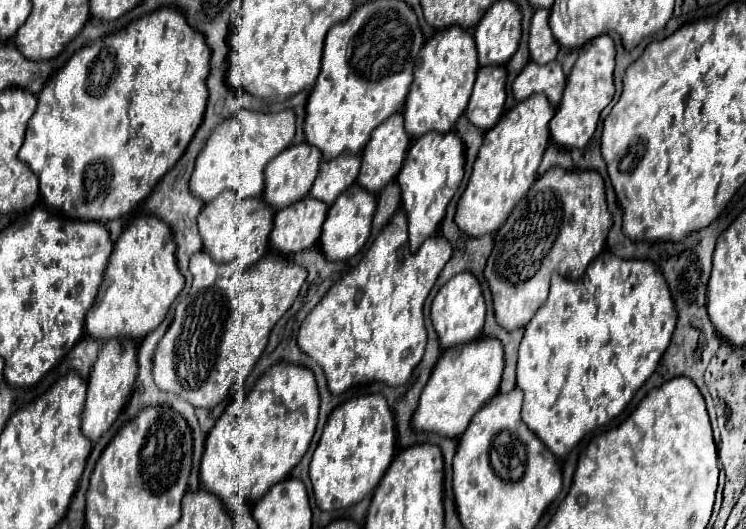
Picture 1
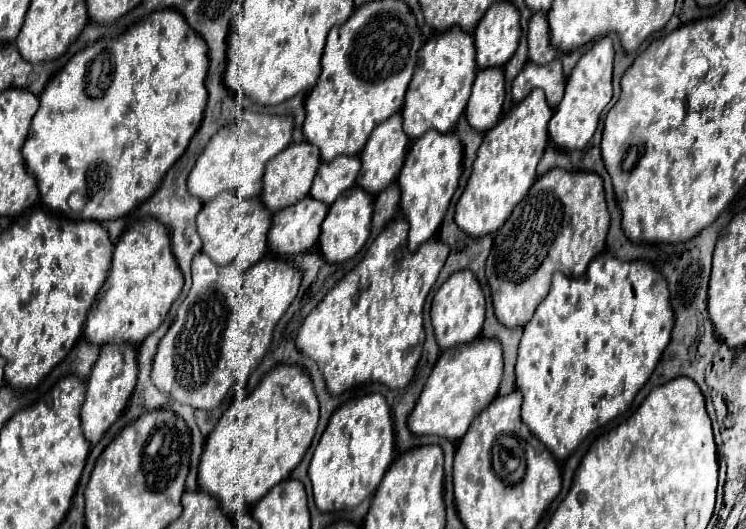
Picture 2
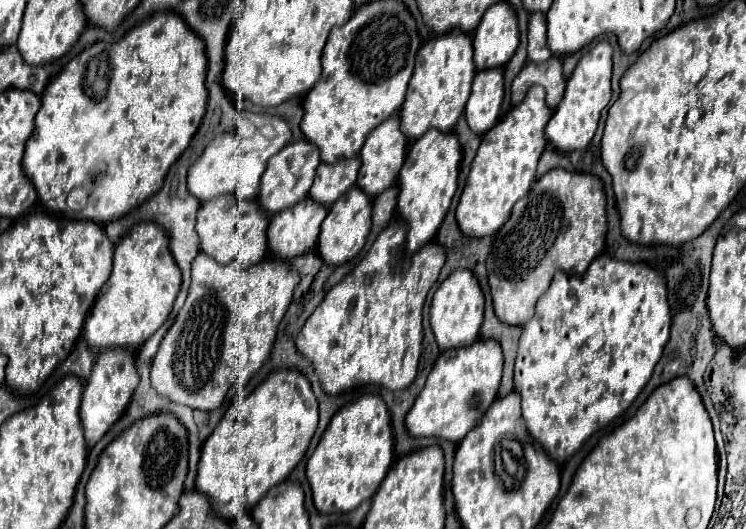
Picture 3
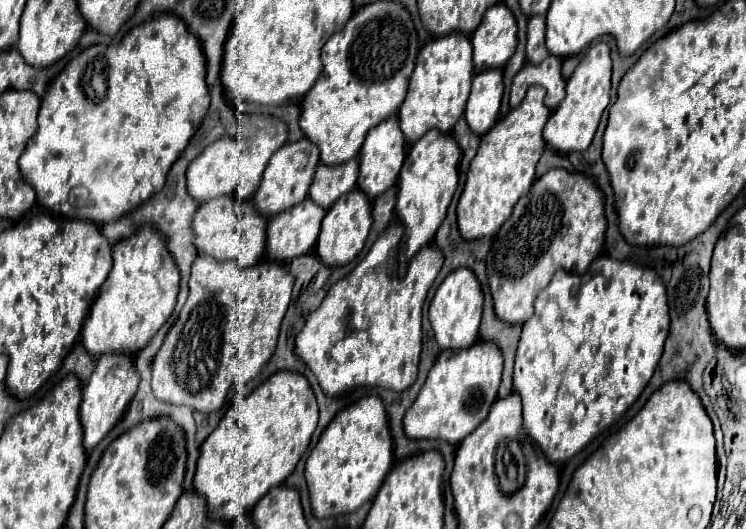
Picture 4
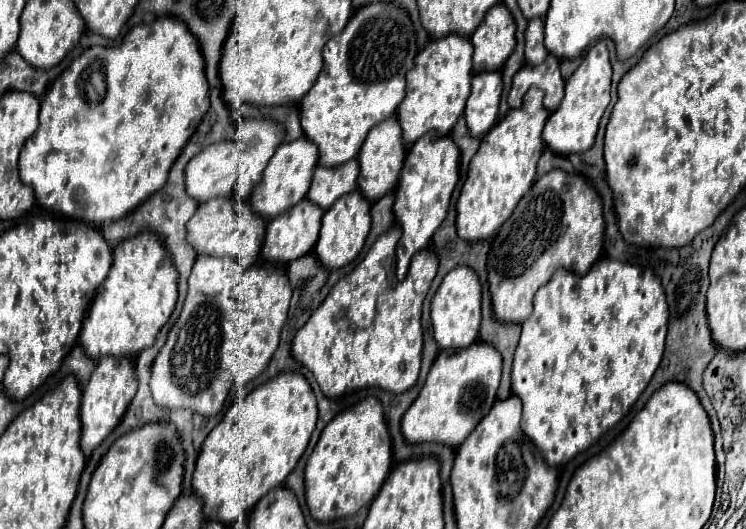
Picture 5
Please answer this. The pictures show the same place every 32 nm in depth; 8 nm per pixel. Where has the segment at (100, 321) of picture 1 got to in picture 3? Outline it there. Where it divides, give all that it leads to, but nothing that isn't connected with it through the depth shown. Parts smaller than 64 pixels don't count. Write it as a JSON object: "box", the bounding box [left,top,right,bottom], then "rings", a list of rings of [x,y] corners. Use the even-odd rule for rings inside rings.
{"box":[82,222,182,350],"rings":[[[140,222],[132,226],[114,250],[112,274],[96,296],[96,302],[84,322],[82,338],[90,348],[98,350],[114,346],[138,350],[168,318],[180,286],[182,274],[172,260],[164,228],[156,222]]]}

